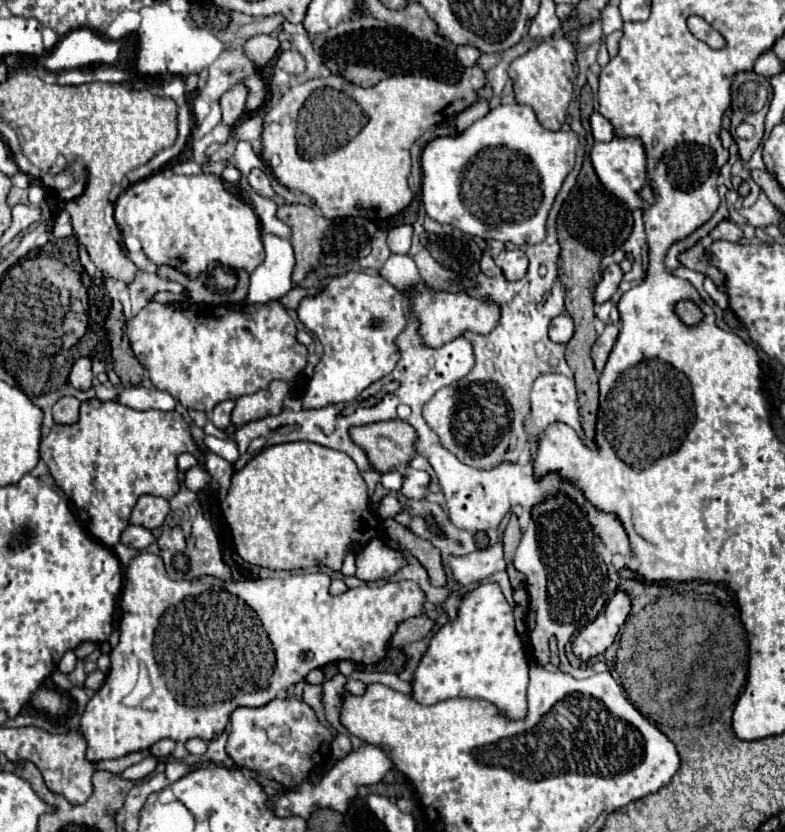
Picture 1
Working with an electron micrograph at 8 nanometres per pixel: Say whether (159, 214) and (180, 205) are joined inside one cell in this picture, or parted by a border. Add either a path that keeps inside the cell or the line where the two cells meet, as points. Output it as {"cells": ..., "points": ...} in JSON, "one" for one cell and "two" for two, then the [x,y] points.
{"cells":"one","points":[[168,207]]}

